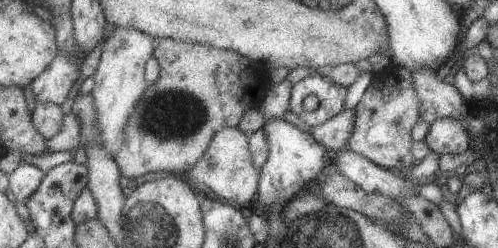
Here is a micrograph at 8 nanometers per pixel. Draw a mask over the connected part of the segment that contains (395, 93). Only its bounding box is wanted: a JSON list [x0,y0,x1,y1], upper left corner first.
[347,67,419,174]

